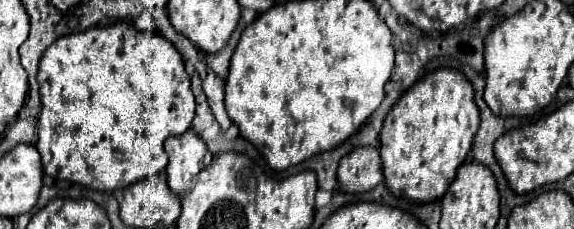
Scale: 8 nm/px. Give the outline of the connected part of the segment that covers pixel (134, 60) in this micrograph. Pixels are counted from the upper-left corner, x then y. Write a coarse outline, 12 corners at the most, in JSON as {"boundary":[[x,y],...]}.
{"boundary":[[125,21],[39,61],[45,173],[165,173],[195,115],[175,45]]}

